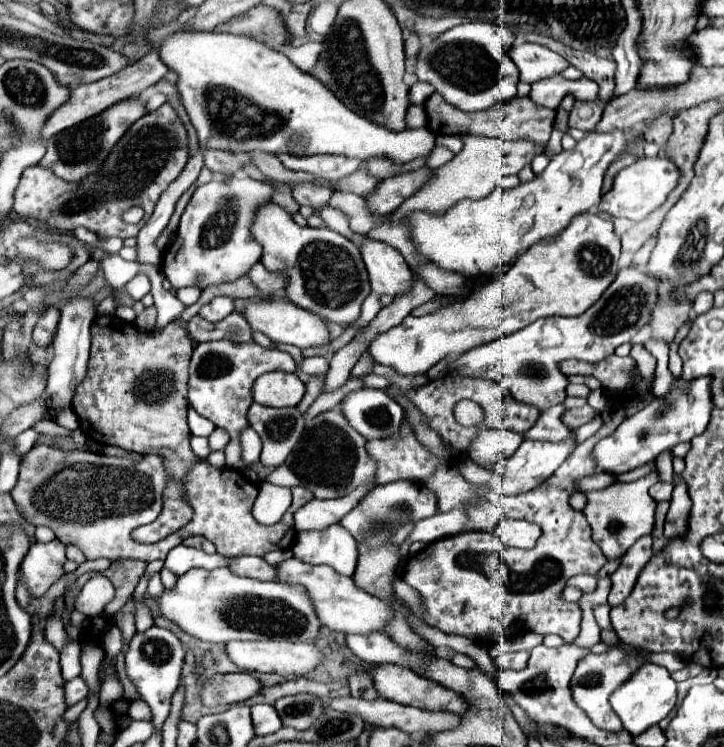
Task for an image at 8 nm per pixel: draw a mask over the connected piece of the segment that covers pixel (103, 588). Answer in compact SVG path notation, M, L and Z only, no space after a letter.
M95 575L85 583L85 587L75 597L75 609L85 617L95 617L113 599L113 585L107 577Z

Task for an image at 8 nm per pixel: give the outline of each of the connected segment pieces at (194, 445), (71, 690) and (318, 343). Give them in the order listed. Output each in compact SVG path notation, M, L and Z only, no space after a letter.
M191 437L191 449L197 457L207 457L211 453L209 445L207 445L207 437Z
M75 677L73 681L65 683L65 701L67 701L67 705L75 705L83 697L87 697L87 693L89 693L89 687L87 687L83 677Z
M259 301L259 303L249 303L247 311L245 311L249 325L255 331L265 333L271 341L279 341L279 343L289 343L295 345L299 349L309 349L309 347L327 347L331 343L331 333L327 329L327 323L317 317L315 313L307 313L305 309L299 309L293 303L285 303L285 301Z

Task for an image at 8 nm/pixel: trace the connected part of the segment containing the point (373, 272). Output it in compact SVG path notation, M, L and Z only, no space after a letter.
M373 239L365 241L359 249L369 273L371 293L397 297L413 287L415 275L397 249Z

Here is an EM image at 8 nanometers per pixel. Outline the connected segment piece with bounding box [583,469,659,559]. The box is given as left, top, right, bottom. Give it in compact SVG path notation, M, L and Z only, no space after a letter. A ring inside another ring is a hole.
M651 471L643 479L635 483L613 483L601 491L587 491L587 507L583 509L587 521L591 521L595 543L603 549L607 559L615 559L627 553L627 549L641 537L649 535L655 523L655 501L647 493L651 485L659 481L659 471ZM607 521L623 521L623 529L619 533L607 533Z

